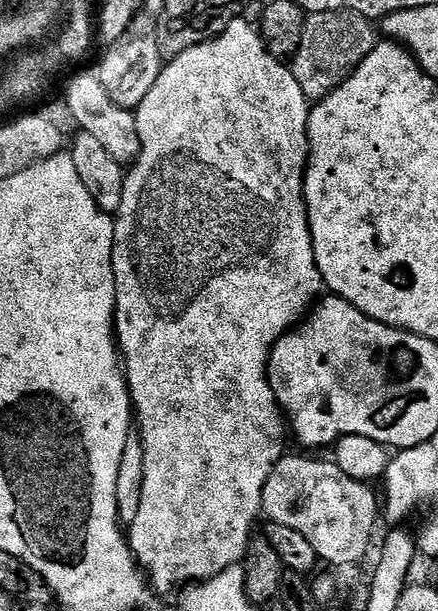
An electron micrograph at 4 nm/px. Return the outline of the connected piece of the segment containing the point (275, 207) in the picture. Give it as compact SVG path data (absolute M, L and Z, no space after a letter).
M235 18L215 40L184 50L184 54L163 67L160 78L156 78L156 86L152 86L148 98L144 98L136 110L140 154L126 172L124 198L114 216L114 334L126 373L126 387L130 389L136 430L141 434L144 446L144 494L140 497L136 522L128 526L128 543L155 593L210 580L233 564L245 561L246 551L255 535L254 523L262 516L264 482L268 482L276 462L288 452L288 421L270 385L270 352L274 343L311 311L312 305L324 292L322 275L314 257L304 194L306 159L310 156L308 118L312 104L306 99L304 90L300 90L300 82L296 82L293 71L283 61L268 54L261 31L248 21Z

